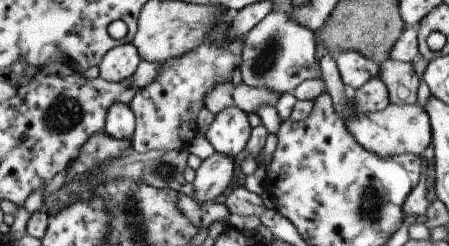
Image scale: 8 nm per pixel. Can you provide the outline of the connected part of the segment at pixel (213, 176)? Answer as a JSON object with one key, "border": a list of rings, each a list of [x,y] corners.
{"border":[[[214,151],[211,156],[201,160],[195,170],[195,177],[191,182],[193,186],[192,198],[199,205],[210,202],[222,194],[234,176],[235,158]]]}

